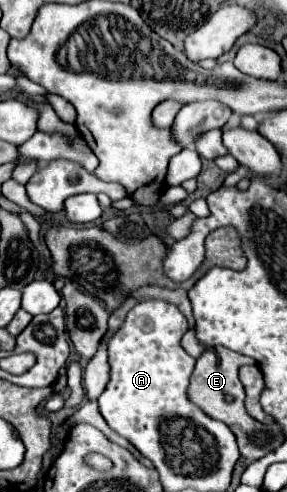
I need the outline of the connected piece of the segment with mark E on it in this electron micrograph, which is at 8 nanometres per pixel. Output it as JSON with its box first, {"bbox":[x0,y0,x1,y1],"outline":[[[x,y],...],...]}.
{"bbox":[189,346,269,459],"outline":[[[217,346],[206,350],[195,365],[195,371],[191,375],[191,385],[189,385],[189,397],[199,405],[209,417],[223,421],[227,427],[231,427],[233,435],[237,437],[237,445],[241,451],[241,457],[245,459],[261,459],[269,453],[269,429],[267,425],[255,421],[247,411],[245,411],[245,395],[243,395],[243,385],[237,377],[237,369],[241,365],[253,363],[251,357],[239,355],[225,347]]]}

